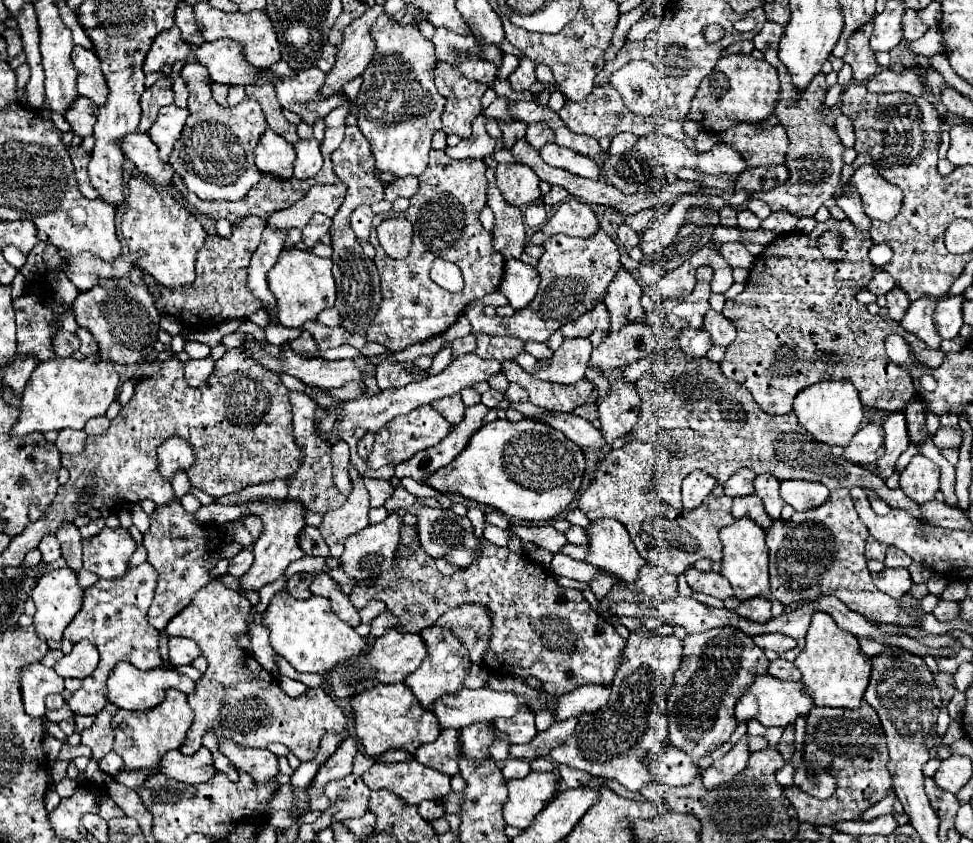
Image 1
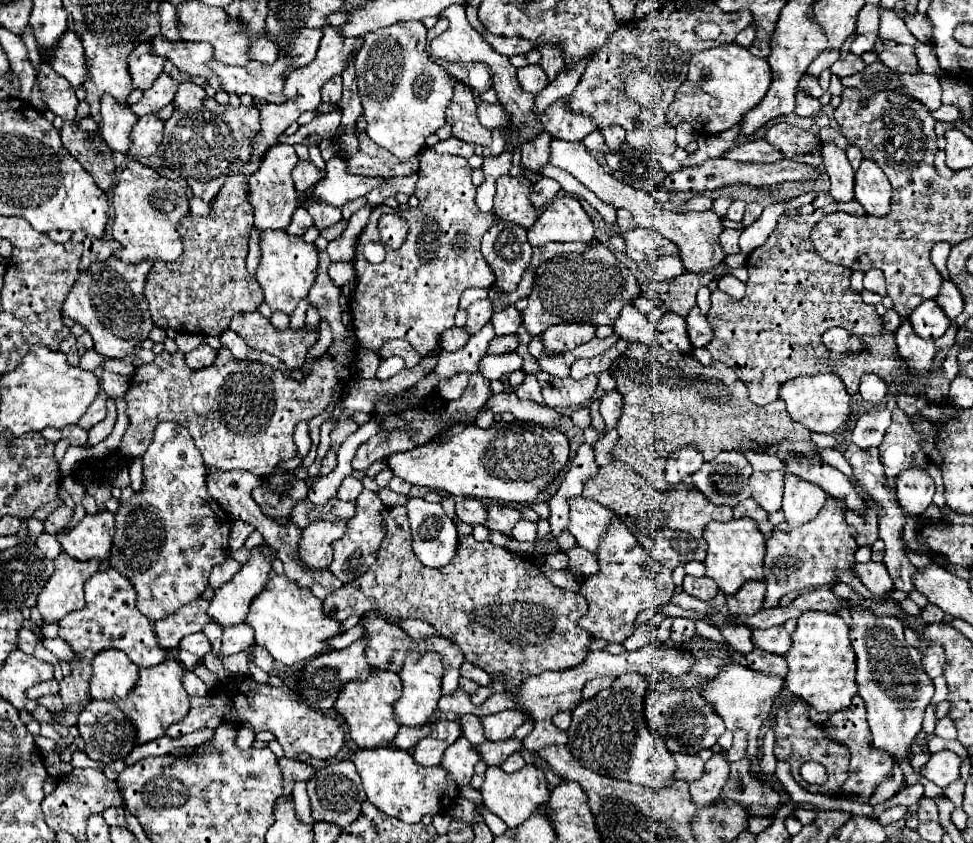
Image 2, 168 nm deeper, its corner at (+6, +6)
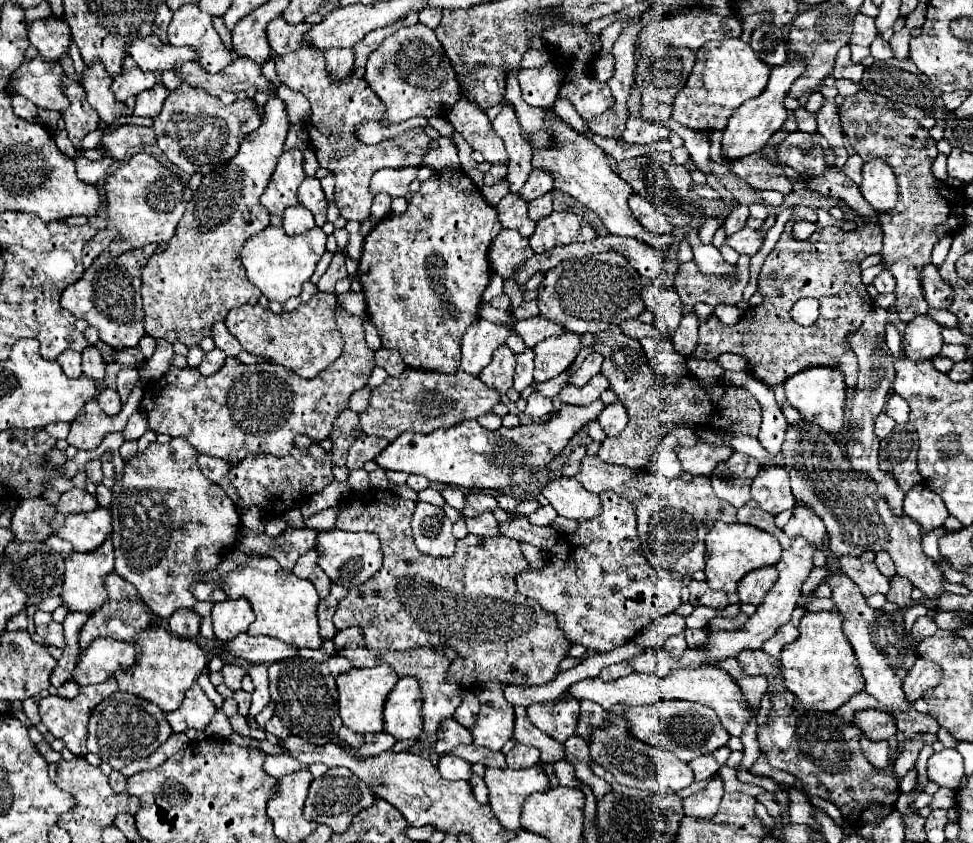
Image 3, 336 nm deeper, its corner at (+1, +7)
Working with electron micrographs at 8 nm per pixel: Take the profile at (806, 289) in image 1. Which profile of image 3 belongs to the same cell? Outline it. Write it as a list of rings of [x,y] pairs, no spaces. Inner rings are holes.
[[[800,205],[794,207],[781,238],[767,256],[759,274],[757,292],[763,296],[763,302],[749,308],[735,326],[723,324],[715,314],[709,316],[699,326],[699,344],[693,354],[705,360],[713,360],[719,352],[739,354],[747,360],[749,372],[769,390],[783,384],[789,376],[815,366],[841,370],[845,384],[853,388],[857,384],[859,366],[857,356],[845,342],[845,336],[859,328],[867,312],[873,308],[873,300],[861,282],[861,268],[855,266],[859,266],[865,254],[869,256],[871,252],[881,252],[883,234],[877,224],[867,222],[867,226],[859,226],[851,232],[845,232],[839,226],[829,226],[817,228],[807,240],[797,240],[791,236],[787,238],[787,234],[793,232],[795,220],[799,218],[817,222],[817,215],[811,208]],[[801,298],[815,298],[821,304],[821,314],[811,326],[799,326],[789,316],[793,302]]]

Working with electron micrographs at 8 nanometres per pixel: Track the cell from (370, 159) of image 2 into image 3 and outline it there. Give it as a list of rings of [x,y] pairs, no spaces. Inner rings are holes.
[[[317,48],[297,50],[293,54],[275,58],[277,74],[281,82],[285,82],[291,90],[303,92],[311,102],[311,118],[307,120],[307,130],[311,138],[311,146],[317,154],[317,160],[323,168],[335,172],[335,204],[341,210],[341,216],[347,220],[363,222],[369,218],[374,196],[369,194],[369,178],[373,172],[381,168],[407,168],[407,166],[423,166],[423,156],[429,150],[431,138],[423,128],[413,128],[403,132],[399,138],[383,140],[379,144],[363,144],[357,138],[357,128],[363,120],[379,120],[381,118],[381,102],[377,102],[373,90],[369,90],[367,82],[361,78],[349,78],[333,84],[325,74],[323,52]]]

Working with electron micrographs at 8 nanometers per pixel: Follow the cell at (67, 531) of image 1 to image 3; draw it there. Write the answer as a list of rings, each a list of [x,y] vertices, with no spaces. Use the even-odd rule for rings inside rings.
[[[73,488],[73,490],[61,494],[61,498],[57,502],[57,512],[55,512],[53,520],[51,520],[51,534],[57,534],[61,530],[65,516],[69,516],[69,514],[85,514],[85,512],[95,510],[97,506],[99,506],[97,500],[87,490]]]

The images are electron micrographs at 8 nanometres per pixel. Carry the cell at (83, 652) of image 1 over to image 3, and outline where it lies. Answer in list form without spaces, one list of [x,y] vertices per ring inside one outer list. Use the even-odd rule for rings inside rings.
[[[49,622],[49,624],[43,624],[43,626],[37,626],[37,634],[41,638],[45,638],[45,642],[51,644],[51,646],[57,646],[57,648],[65,646],[63,630],[61,630],[61,624],[57,624],[57,622]]]

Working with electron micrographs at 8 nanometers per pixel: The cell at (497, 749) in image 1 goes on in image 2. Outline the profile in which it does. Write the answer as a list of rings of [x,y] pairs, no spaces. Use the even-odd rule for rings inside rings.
[[[460,715],[460,725],[462,725],[462,735],[472,743],[472,745],[478,745],[478,743],[484,743],[486,737],[484,737],[484,731],[482,731],[482,721],[476,717],[476,715]]]

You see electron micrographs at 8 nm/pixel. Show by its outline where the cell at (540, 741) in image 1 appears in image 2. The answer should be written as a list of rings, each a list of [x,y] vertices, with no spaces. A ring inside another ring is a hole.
[[[516,739],[484,741],[484,743],[480,743],[480,747],[476,747],[476,751],[480,751],[480,759],[488,767],[500,767],[500,763],[504,763],[504,759],[508,755],[522,751],[522,741],[516,741]]]

